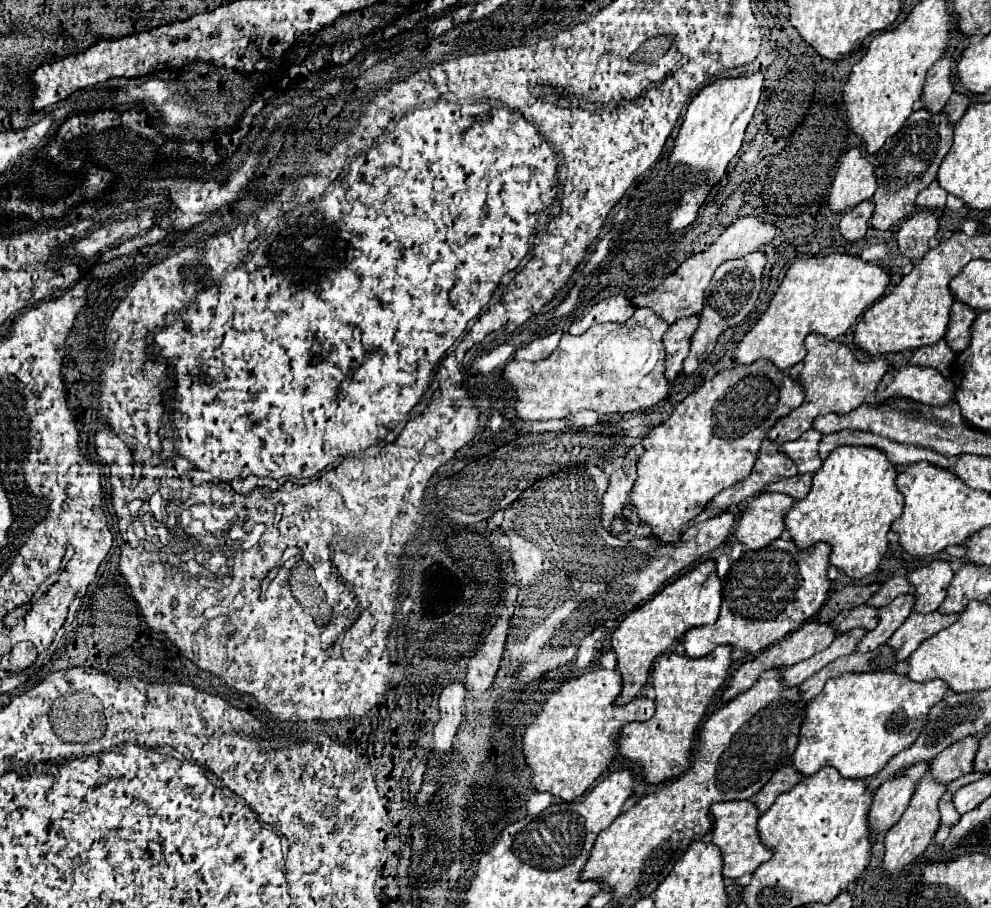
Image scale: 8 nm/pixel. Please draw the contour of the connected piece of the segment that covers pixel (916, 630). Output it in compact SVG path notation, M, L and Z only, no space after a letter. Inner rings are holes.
M937 611L927 613L927 615L911 613L907 621L887 641L887 645L895 651L895 661L905 661L919 647L921 641L953 625L957 617L959 615L941 615Z

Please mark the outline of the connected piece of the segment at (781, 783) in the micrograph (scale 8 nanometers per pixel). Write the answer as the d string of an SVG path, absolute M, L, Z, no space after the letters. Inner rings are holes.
M785 765L779 771L775 771L775 775L763 785L759 795L755 795L755 799L751 799L751 801L755 803L759 813L765 813L781 793L787 793L799 781L801 781L801 773L797 773L793 769L793 765Z

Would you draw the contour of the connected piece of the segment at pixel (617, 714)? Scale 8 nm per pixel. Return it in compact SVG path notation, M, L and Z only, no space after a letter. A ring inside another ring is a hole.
M599 669L569 680L545 701L543 709L523 733L523 755L531 769L531 787L535 791L545 791L571 803L593 785L617 755L615 737L619 729L631 721L653 717L653 699L639 697L623 707L615 707L613 701L619 693L619 671Z

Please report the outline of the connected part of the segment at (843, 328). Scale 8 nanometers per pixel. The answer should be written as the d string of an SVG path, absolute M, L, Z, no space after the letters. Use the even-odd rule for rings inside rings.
M833 253L821 259L797 259L785 273L761 319L737 343L733 359L739 365L749 365L763 357L777 369L787 371L805 357L803 341L809 333L823 335L829 341L847 333L857 317L883 295L887 285L889 273L859 257Z

